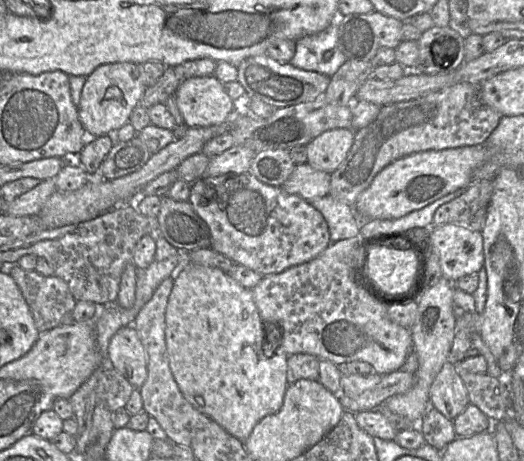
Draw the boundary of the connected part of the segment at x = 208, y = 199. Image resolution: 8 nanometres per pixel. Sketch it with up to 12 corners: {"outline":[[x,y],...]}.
{"outline":[[250,172],[199,178],[211,249],[263,276],[309,262],[327,222]]}

